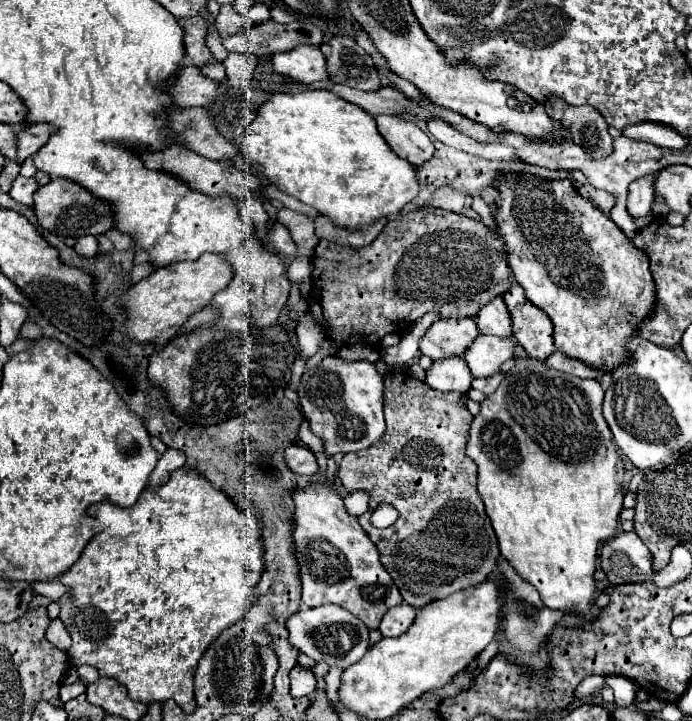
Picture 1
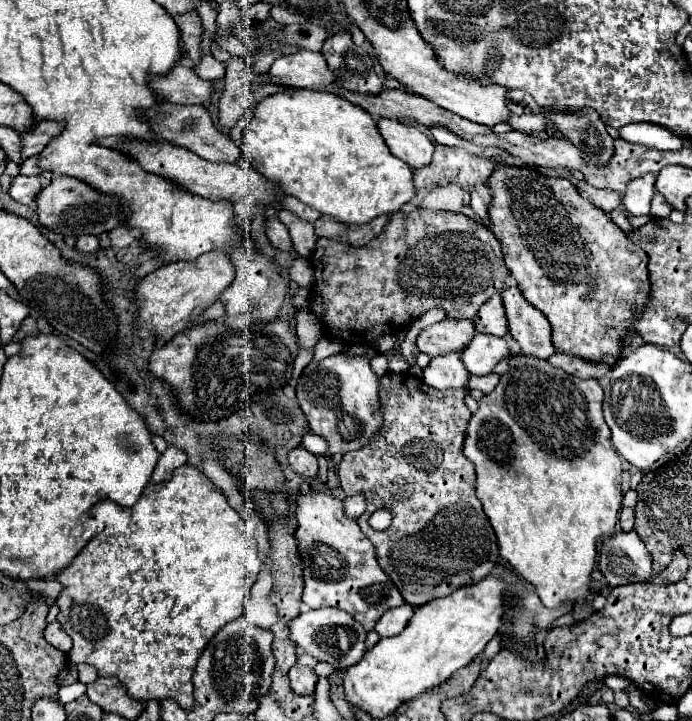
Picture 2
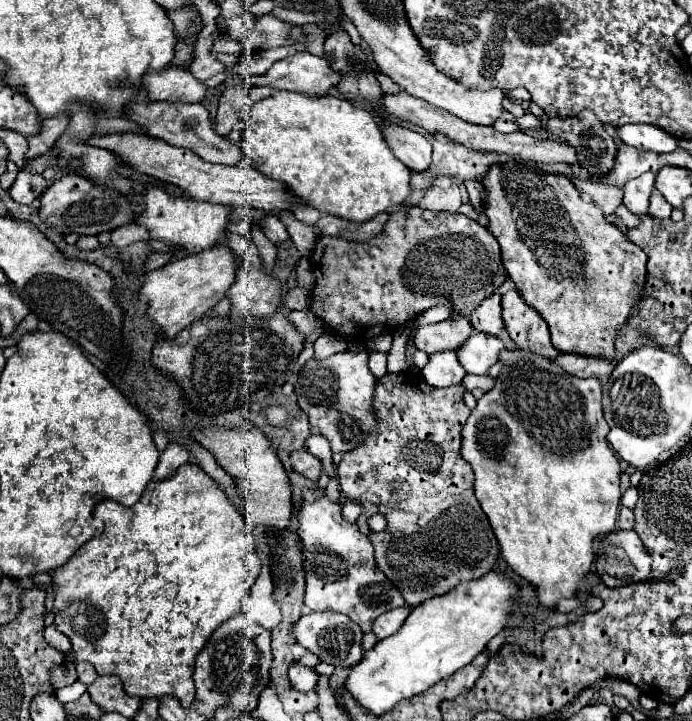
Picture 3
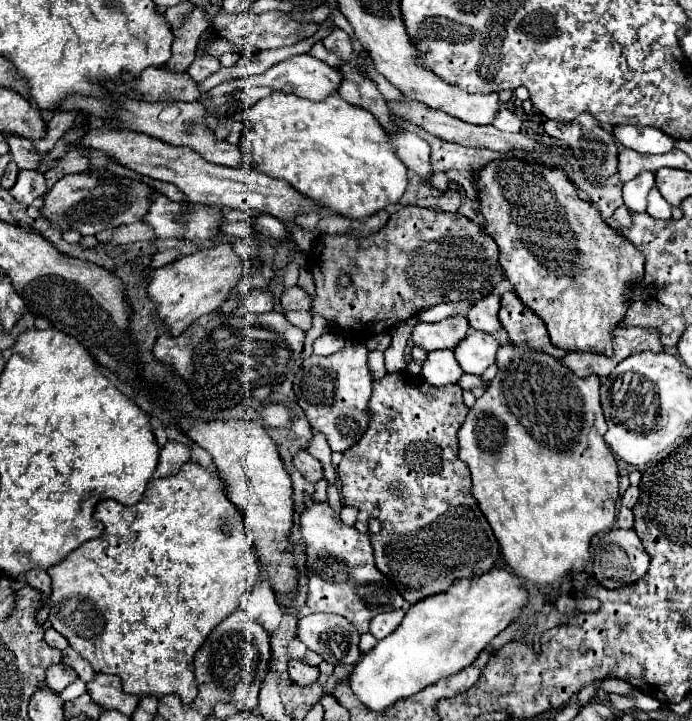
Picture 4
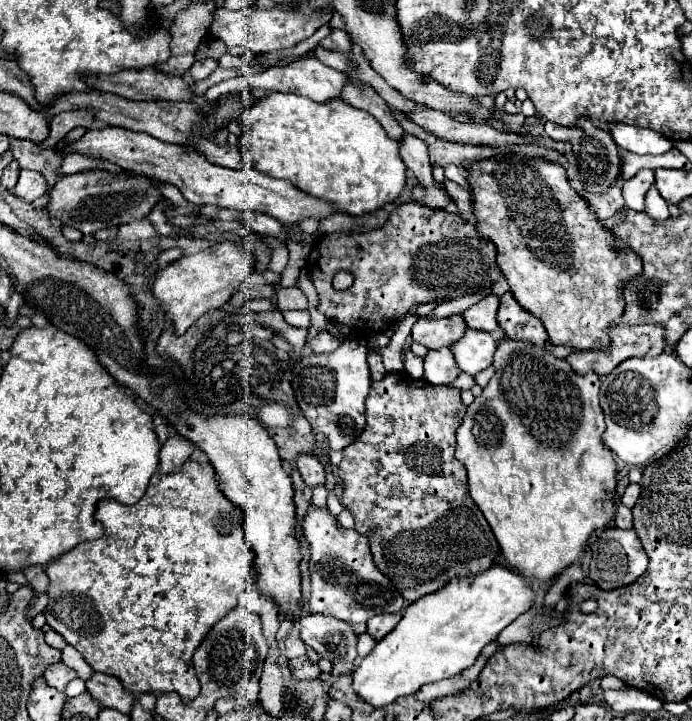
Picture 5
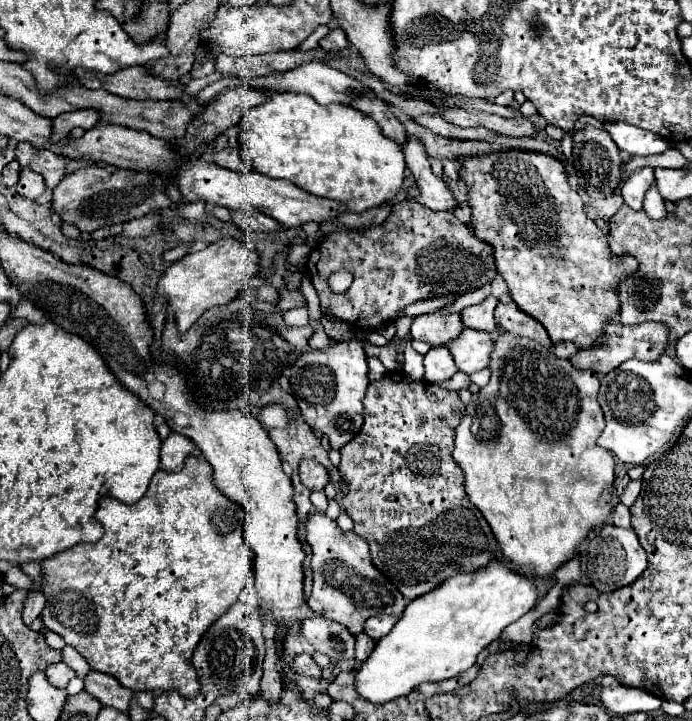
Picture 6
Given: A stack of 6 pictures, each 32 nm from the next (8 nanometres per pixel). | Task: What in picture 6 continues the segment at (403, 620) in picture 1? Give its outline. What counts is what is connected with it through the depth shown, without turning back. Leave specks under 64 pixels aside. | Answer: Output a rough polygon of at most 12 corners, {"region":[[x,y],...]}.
{"region":[[372,616],[364,622],[364,632],[372,640],[386,636],[396,624],[396,616]]}

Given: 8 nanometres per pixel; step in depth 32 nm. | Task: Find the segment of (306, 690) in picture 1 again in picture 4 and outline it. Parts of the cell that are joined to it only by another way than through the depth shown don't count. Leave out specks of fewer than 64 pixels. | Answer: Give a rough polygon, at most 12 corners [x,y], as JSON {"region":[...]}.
{"region":[[302,660],[288,664],[290,678],[308,686],[318,680],[318,668]]}

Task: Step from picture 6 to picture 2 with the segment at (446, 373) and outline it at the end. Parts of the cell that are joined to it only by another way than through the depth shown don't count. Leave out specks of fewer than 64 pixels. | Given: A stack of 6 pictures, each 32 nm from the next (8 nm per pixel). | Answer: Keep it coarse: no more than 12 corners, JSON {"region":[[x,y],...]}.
{"region":[[456,352],[434,356],[422,372],[438,390],[466,388]]}

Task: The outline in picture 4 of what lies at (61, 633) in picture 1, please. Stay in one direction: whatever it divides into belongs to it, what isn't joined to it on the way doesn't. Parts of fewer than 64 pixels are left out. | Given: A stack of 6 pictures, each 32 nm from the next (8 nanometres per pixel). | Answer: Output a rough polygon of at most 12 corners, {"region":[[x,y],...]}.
{"region":[[52,628],[46,630],[46,642],[52,648],[66,650],[70,644]]}

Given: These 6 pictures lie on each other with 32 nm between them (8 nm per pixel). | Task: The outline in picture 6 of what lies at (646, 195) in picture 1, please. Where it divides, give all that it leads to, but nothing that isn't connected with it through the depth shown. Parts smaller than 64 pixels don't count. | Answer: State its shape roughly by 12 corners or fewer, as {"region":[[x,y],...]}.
{"region":[[654,168],[634,170],[620,190],[624,202],[642,210]]}

